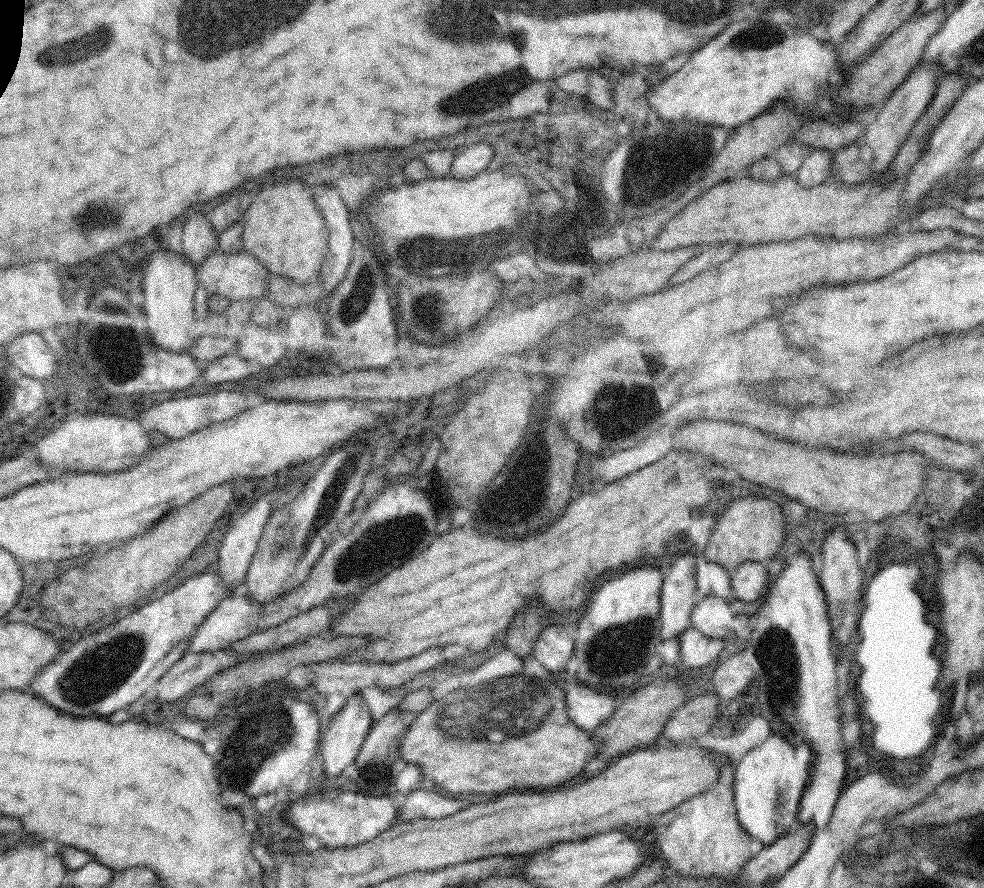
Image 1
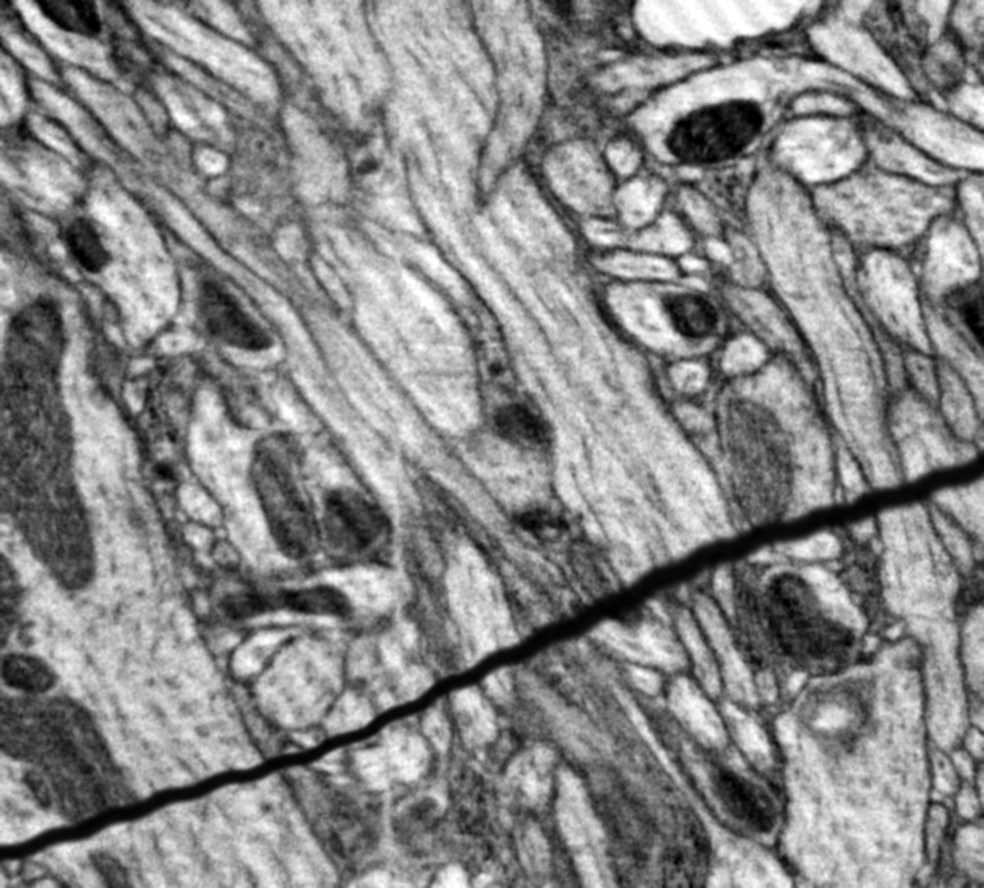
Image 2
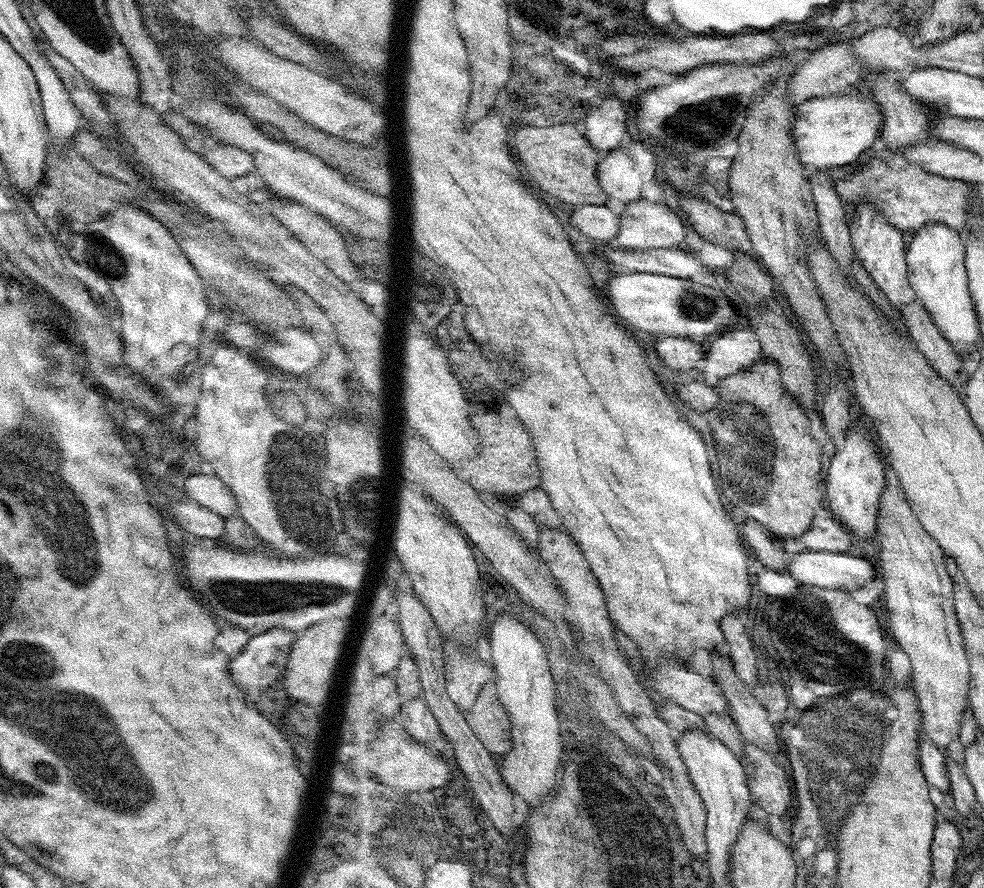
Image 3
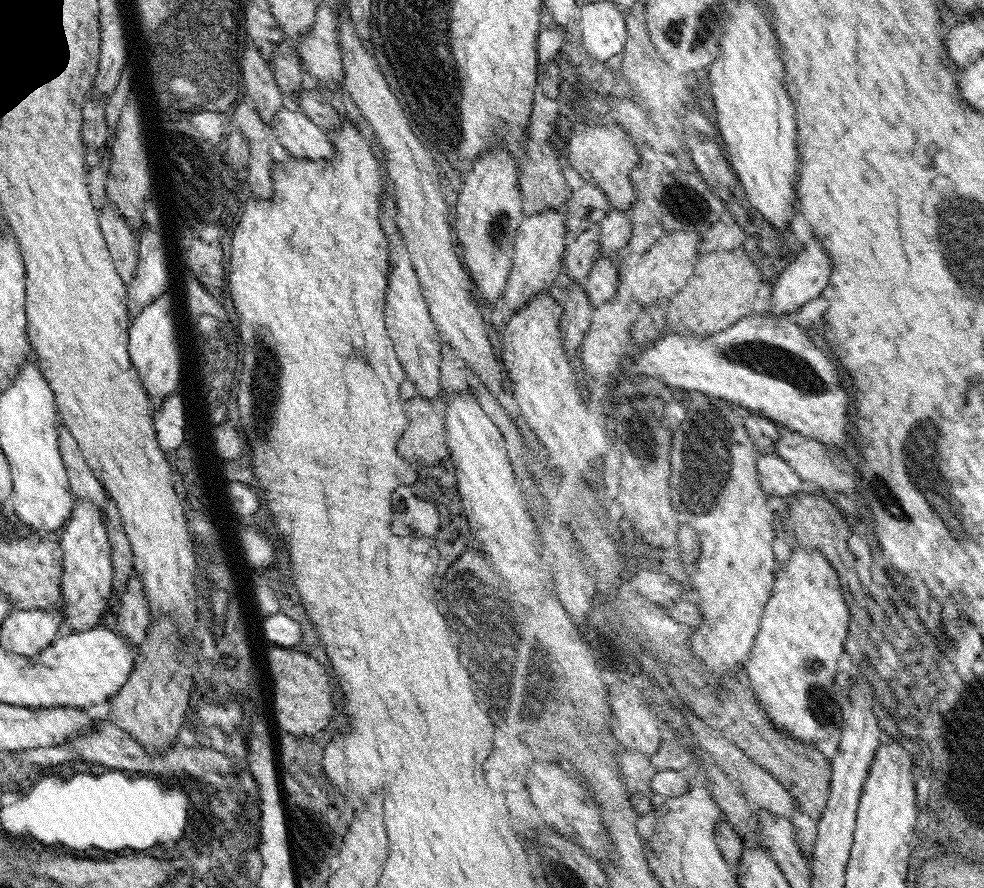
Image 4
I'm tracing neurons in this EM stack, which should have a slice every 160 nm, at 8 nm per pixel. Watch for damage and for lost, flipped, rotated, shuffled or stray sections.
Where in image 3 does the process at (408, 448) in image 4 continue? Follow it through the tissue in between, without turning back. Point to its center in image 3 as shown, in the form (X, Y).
(507, 469)

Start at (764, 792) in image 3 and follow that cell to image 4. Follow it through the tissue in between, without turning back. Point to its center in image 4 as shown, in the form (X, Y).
(264, 30)

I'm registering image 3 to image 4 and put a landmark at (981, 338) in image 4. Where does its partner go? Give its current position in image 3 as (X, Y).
(52, 667)

